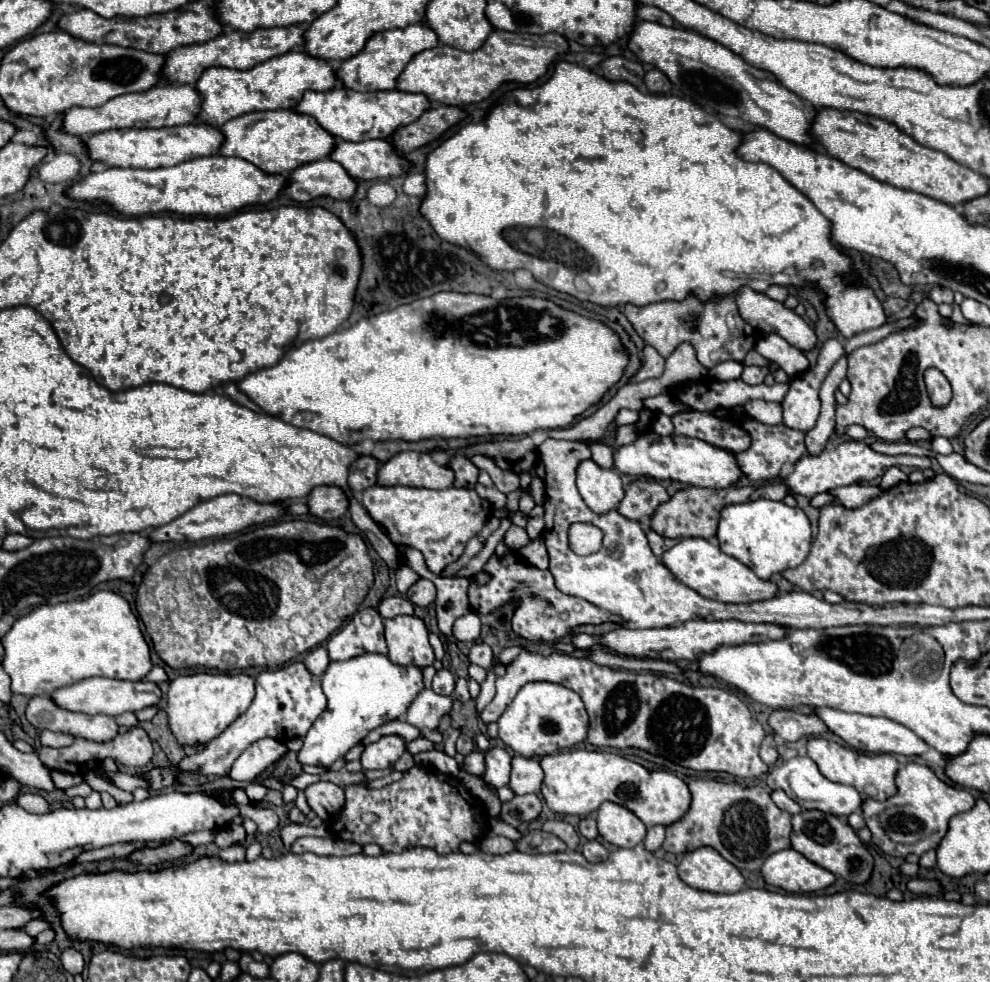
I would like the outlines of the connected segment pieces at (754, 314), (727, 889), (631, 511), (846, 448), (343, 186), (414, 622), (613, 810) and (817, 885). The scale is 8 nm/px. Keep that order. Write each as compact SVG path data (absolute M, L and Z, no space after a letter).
M750 288L738 290L734 300L740 308L740 316L758 332L774 332L802 352L816 346L814 328L810 328L804 318L786 308L782 302L770 300L766 294L758 294Z
M698 848L696 852L684 854L682 862L678 864L678 876L692 888L714 892L714 894L736 894L744 888L744 876L738 872L736 866L726 862L714 848Z
M636 480L626 488L622 502L618 504L618 512L630 520L650 518L658 504L666 502L670 496L666 488L656 480Z
M848 440L848 442L838 444L838 448L826 448L820 456L812 456L806 453L802 460L796 462L796 494L814 496L814 494L838 488L838 486L870 482L874 478L880 478L886 472L886 468L890 468L890 466L908 466L923 471L931 467L931 461L928 457L886 456L886 454L872 450L866 442Z
M332 158L304 164L290 174L286 192L296 202L310 202L320 196L348 200L356 194L356 180Z
M396 616L384 622L388 658L394 664L414 664L426 668L434 662L434 650L428 642L428 628L418 616Z
M604 802L598 808L598 834L608 842L618 848L634 848L644 840L646 826L632 814L628 808L614 804L614 802Z
M792 848L768 856L762 866L762 878L766 880L766 884L792 894L818 892L836 880L832 872L816 866Z

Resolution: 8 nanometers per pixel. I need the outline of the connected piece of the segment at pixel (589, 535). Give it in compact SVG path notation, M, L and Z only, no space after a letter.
M574 524L572 526L572 546L576 554L592 554L602 546L602 532L592 528L592 524Z

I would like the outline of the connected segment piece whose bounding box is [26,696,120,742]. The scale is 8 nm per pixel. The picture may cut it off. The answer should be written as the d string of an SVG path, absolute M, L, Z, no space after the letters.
M50 696L30 698L26 706L26 720L38 730L66 732L94 742L108 742L120 732L120 726L112 716L70 712L60 708Z

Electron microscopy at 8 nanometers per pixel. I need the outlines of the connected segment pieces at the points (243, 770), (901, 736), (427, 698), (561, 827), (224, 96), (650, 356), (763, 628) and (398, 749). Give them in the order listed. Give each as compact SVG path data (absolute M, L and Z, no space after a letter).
M262 738L250 744L232 764L230 778L232 780L256 780L268 766L278 761L287 752L286 745L273 738Z
M820 708L816 714L828 724L828 728L838 734L848 746L852 746L858 752L888 752L888 754L904 754L904 756L920 756L930 750L930 746L920 740L912 730L906 726L888 720L888 718L872 718L864 714L848 714L842 710L832 710L832 708Z
M424 688L406 712L406 722L418 730L436 730L440 720L452 710L452 698Z
M548 820L544 822L542 826L544 832L550 832L554 836L558 836L562 842L566 842L566 846L570 850L576 850L578 844L580 844L580 838L578 838L578 832L574 830L574 826L570 826L568 822L560 822L560 820Z
M292 50L250 70L230 70L230 68L208 68L200 76L196 90L202 96L200 120L216 128L224 126L228 120L254 110L278 110L294 108L306 90L332 90L336 86L336 70L324 58L308 56L304 50Z
M644 346L642 348L642 368L636 376L632 376L632 382L640 382L640 380L646 380L646 378L658 378L662 372L664 372L664 358L652 348L652 346Z
M688 620L668 628L648 628L648 630L632 630L632 628L618 628L602 638L590 634L578 634L572 638L574 646L582 652L590 650L594 644L602 644L608 650L622 654L622 656L636 656L636 658L656 658L656 660L696 660L702 654L710 654L720 646L738 646L738 644L752 644L752 642L766 642L766 640L782 640L786 636L786 628L778 624L752 624L742 620Z
M396 734L382 736L378 742L364 748L360 762L364 770L384 770L394 766L394 762L404 754L404 750L406 750L406 742L400 736Z

